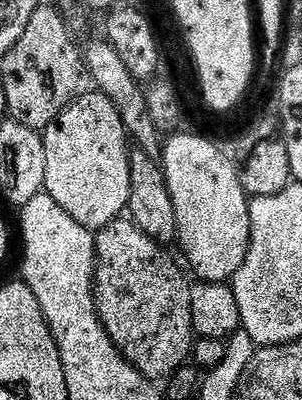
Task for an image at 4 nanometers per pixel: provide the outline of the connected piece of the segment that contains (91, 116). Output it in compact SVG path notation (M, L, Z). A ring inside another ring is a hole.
M90 92L77 98L50 126L43 131L47 148L47 176L44 193L49 194L71 216L87 229L99 232L104 226L118 221L128 211L131 196L131 138L111 99L100 92Z

